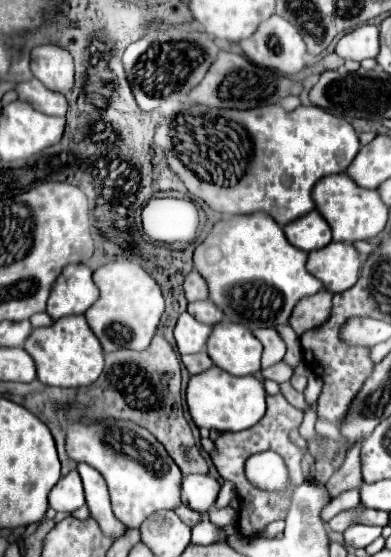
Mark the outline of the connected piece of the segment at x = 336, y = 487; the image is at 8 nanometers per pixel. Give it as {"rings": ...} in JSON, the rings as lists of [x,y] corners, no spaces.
{"rings":[[[356,444],[356,446],[352,446],[348,450],[344,464],[326,482],[326,490],[328,490],[330,498],[336,498],[346,490],[358,488],[360,484],[362,484],[362,476],[360,476],[360,444]]]}

